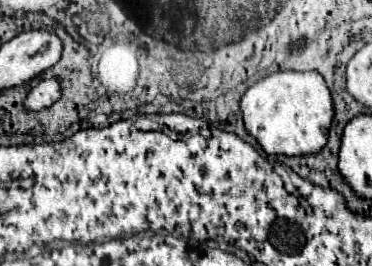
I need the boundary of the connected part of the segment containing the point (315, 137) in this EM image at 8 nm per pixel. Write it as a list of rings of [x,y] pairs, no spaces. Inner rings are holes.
[[[276,72],[246,90],[242,96],[244,126],[266,154],[304,156],[326,146],[326,134],[334,120],[332,94],[318,72]]]

